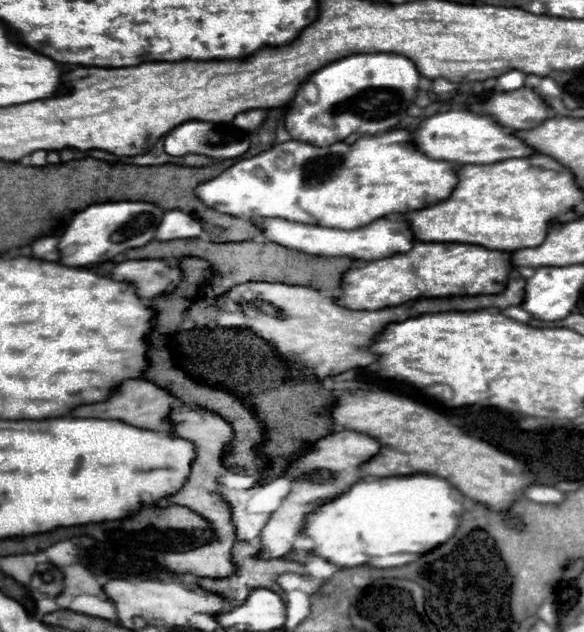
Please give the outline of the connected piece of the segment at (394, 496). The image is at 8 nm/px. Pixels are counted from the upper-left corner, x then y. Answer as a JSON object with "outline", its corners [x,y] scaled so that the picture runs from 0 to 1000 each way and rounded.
{"outline":[[[709,750],[685,756],[654,756],[654,759],[616,759],[582,788],[551,797],[541,810],[524,820],[521,848],[541,858],[538,877],[555,880],[558,886],[586,896],[640,896],[640,899],[678,899],[695,896],[716,886],[723,877],[743,870],[777,848],[788,829],[788,816],[795,813],[795,785],[771,769],[767,759],[736,753],[736,750]]]}

